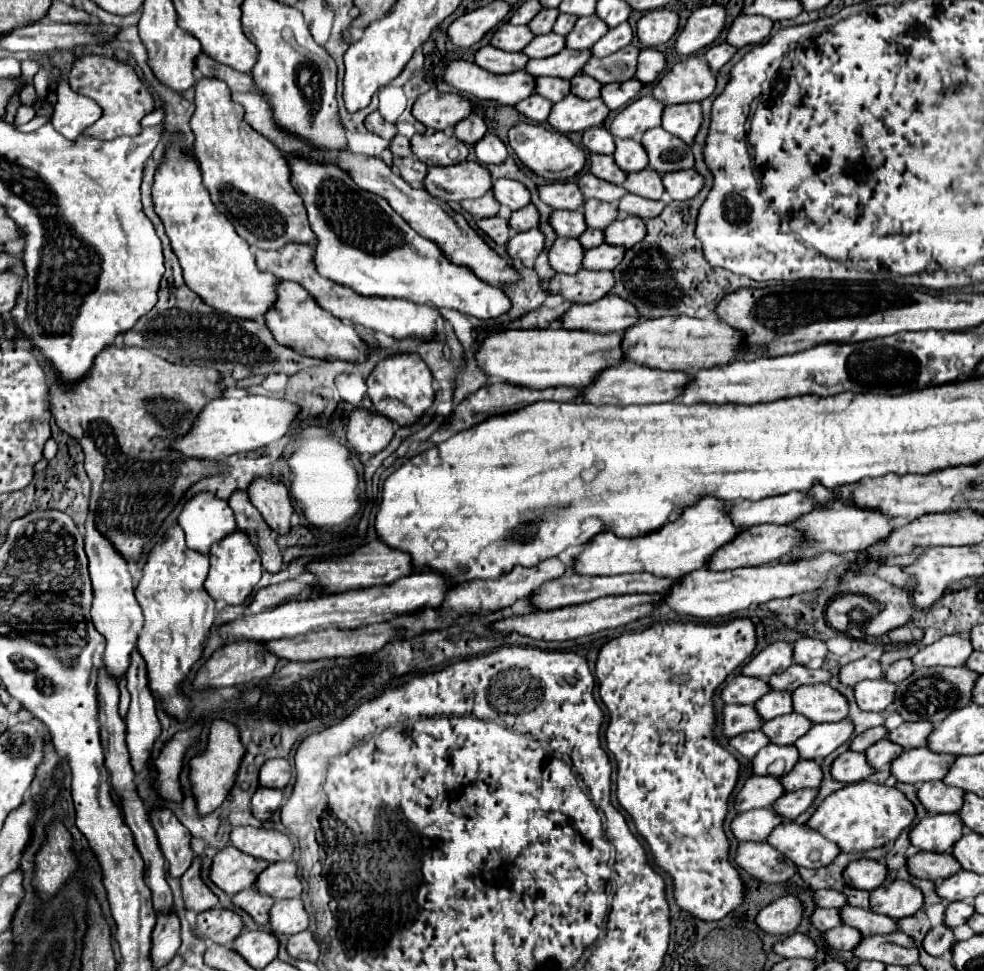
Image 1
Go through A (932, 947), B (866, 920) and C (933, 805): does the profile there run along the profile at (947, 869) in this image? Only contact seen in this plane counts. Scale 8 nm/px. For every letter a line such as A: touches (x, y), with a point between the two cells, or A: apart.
A: apart
B: apart
C: apart

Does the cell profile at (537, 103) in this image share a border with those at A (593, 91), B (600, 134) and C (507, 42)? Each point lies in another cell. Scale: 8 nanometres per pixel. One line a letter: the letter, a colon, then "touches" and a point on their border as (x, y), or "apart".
A: apart
B: apart
C: apart

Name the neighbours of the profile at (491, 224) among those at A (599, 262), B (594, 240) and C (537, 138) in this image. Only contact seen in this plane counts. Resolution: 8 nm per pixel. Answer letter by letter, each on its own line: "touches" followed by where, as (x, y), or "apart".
A: apart
B: apart
C: apart

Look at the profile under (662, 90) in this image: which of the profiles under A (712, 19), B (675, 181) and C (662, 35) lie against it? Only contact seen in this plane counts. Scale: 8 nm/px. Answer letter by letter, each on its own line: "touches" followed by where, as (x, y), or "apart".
A: touches (694, 54)
B: apart
C: apart

